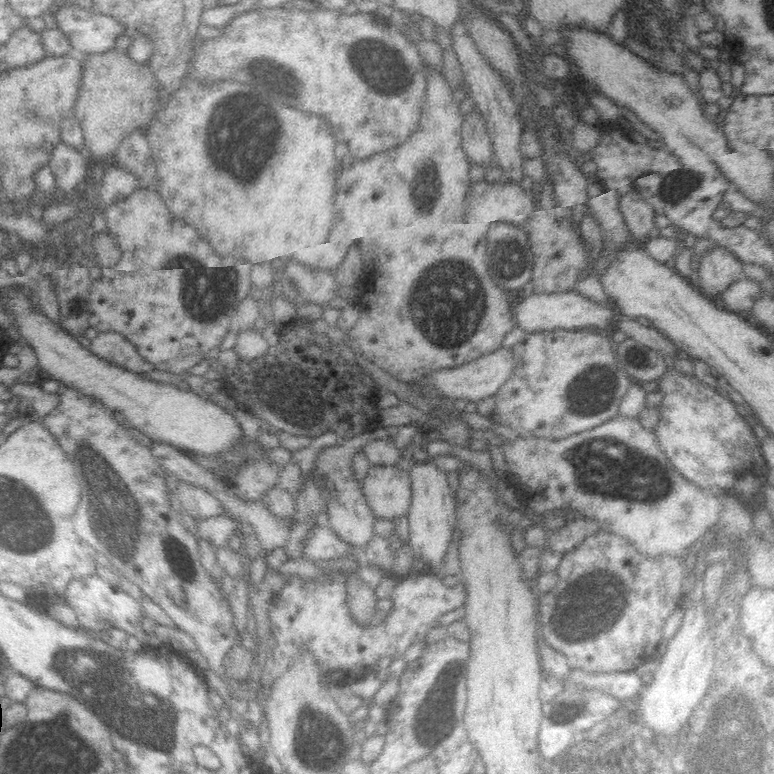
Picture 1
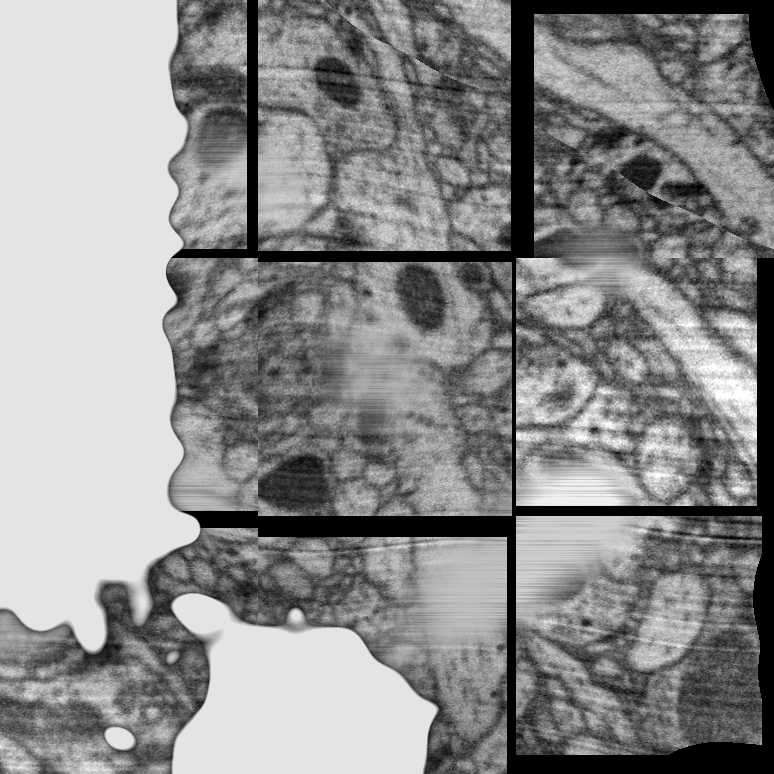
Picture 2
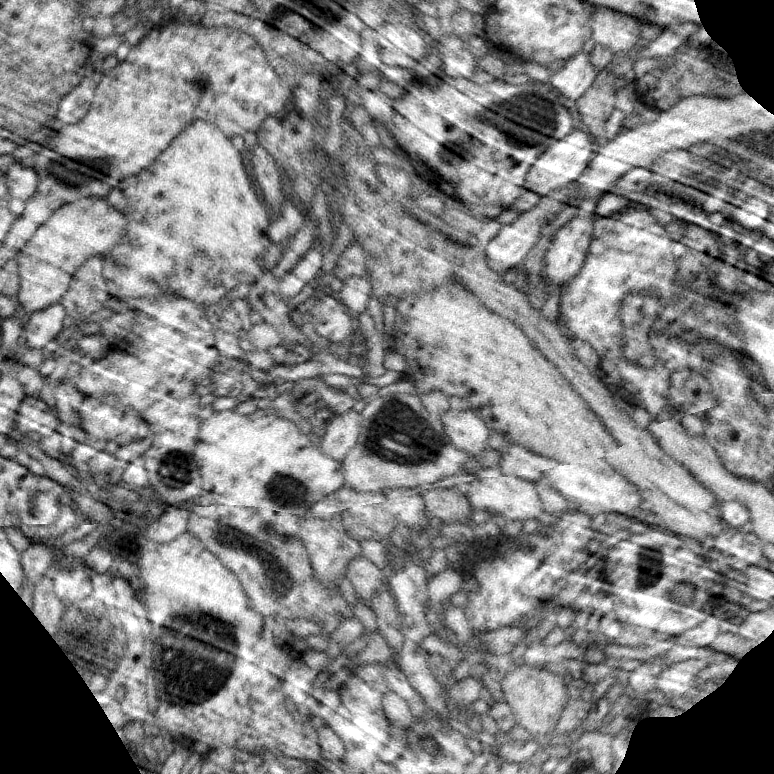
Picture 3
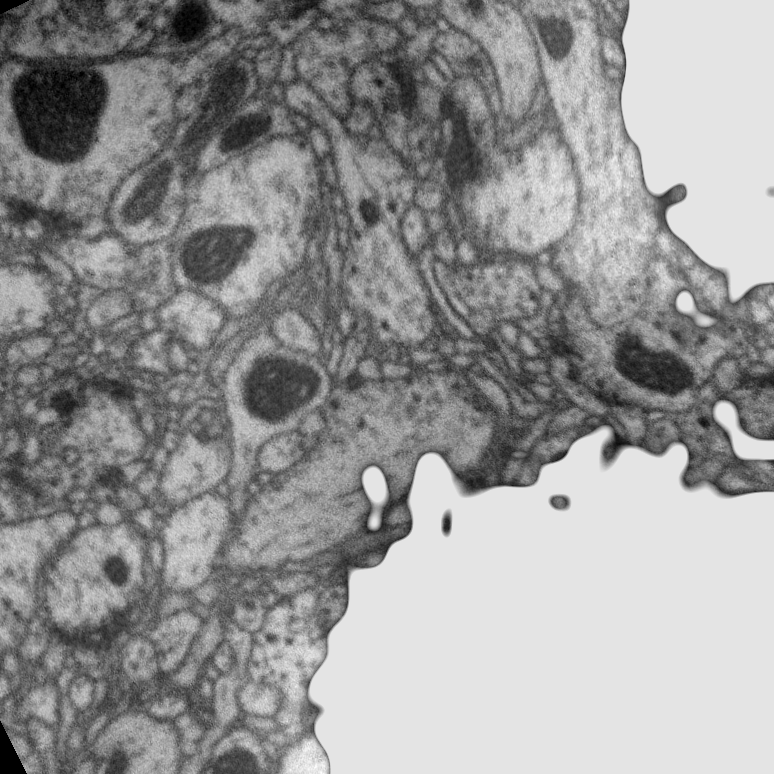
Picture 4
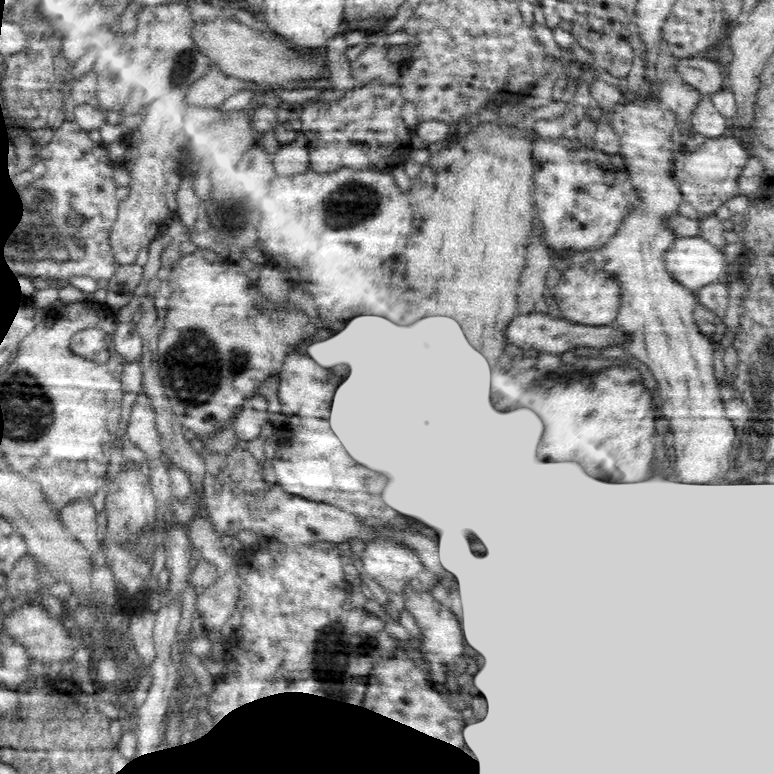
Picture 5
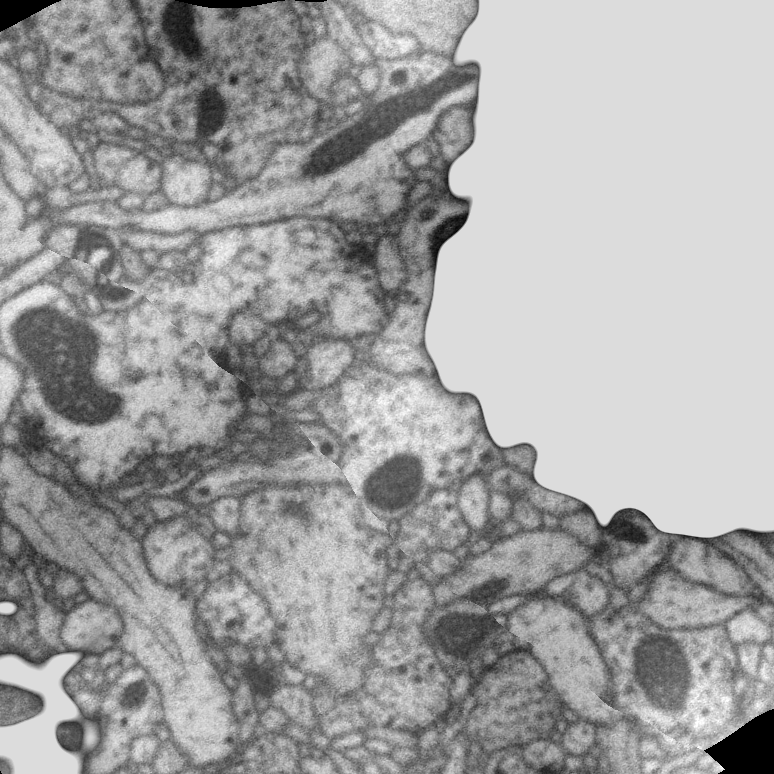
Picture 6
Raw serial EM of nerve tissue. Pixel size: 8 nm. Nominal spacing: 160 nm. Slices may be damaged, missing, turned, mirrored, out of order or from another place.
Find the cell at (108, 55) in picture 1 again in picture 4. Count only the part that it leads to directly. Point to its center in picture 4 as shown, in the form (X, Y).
(501, 31)

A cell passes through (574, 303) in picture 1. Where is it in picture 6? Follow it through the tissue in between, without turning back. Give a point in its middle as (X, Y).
(92, 627)

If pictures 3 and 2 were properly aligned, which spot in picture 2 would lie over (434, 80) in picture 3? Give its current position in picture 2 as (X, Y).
(550, 205)

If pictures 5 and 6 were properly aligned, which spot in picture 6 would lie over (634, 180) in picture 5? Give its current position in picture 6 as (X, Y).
(193, 667)

